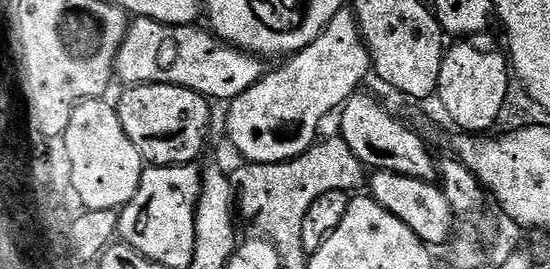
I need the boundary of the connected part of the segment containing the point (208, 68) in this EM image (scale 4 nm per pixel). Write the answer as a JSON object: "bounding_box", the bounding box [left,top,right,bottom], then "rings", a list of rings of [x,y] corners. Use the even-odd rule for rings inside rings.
{"bounding_box":[116,17,263,103],"rings":[[[137,17],[130,20],[125,38],[121,40],[121,46],[117,48],[116,76],[122,77],[129,85],[140,85],[150,81],[165,81],[169,85],[182,85],[184,89],[194,89],[196,93],[203,93],[210,99],[218,97],[222,103],[237,97],[263,76],[260,56],[229,44],[210,32],[208,28],[200,29],[199,26],[200,24],[197,23],[172,25],[150,17]]]}

